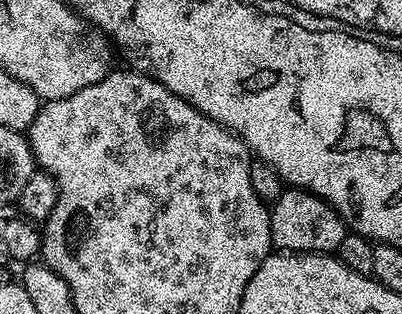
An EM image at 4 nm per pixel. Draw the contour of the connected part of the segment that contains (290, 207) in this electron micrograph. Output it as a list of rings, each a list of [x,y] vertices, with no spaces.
[[[285,187],[268,213],[273,249],[284,254],[332,254],[346,235],[344,219],[321,196],[302,188]]]

